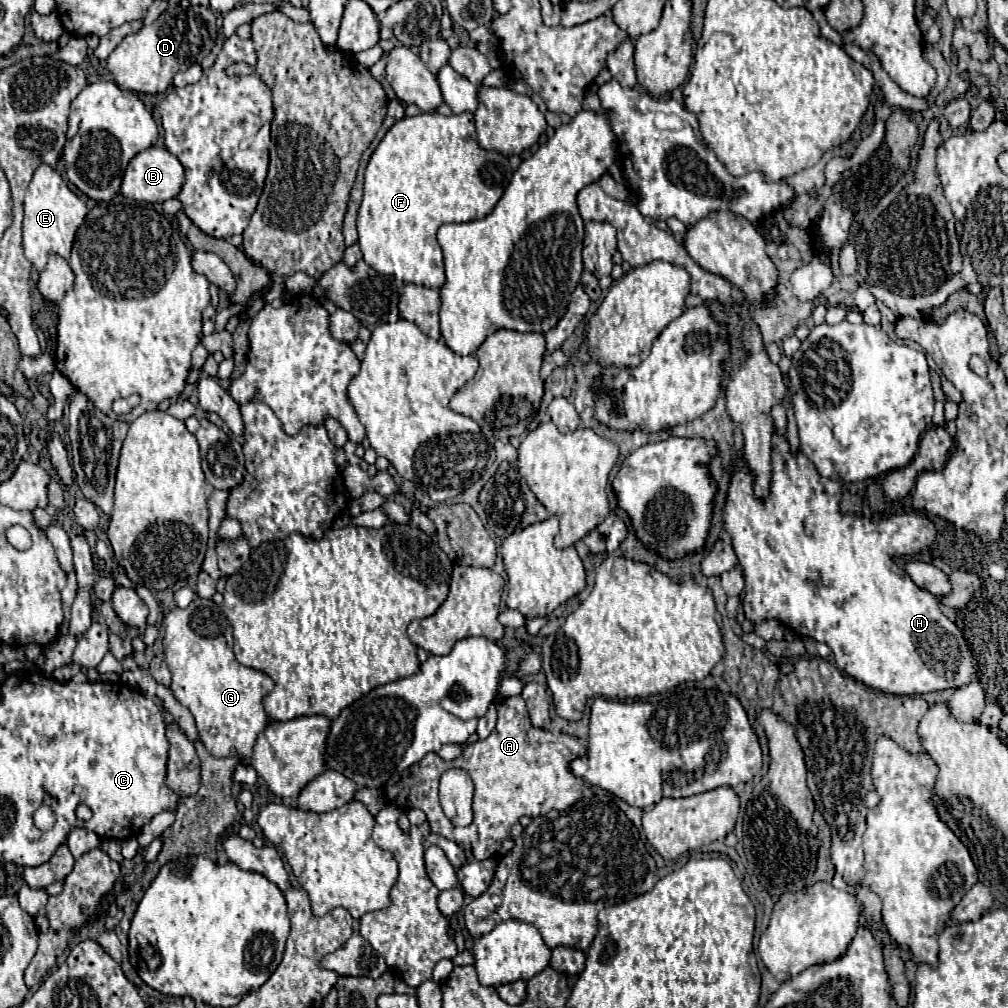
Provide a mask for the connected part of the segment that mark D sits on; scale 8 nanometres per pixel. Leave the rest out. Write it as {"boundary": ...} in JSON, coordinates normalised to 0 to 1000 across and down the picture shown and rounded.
{"boundary":[[[169,4],[153,24],[125,36],[117,44],[107,58],[107,69],[113,73],[119,87],[145,93],[165,91],[177,69],[185,69],[202,60],[202,56],[212,48],[214,36],[214,16],[208,8],[181,8],[179,4]]]}

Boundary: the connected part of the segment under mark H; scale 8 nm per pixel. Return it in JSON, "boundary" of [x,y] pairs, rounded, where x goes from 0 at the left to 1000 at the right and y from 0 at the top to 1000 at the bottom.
{"boundary":[[[772,429],[766,435],[766,486],[762,498],[750,498],[746,494],[746,474],[742,474],[736,458],[728,458],[718,502],[718,526],[726,532],[726,542],[740,573],[736,597],[740,613],[744,617],[770,613],[792,631],[819,637],[833,665],[879,688],[905,690],[958,681],[968,671],[968,665],[954,627],[935,609],[931,593],[913,585],[885,556],[889,550],[919,546],[929,532],[927,520],[913,510],[889,510],[869,520],[855,512],[833,510],[833,488],[835,478],[815,474],[806,458],[798,450],[796,454],[788,450],[782,437],[774,435]]]}

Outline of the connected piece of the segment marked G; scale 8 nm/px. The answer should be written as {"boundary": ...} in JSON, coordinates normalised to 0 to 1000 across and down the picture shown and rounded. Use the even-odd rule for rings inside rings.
{"boundary":[[[192,593],[187,603],[171,603],[163,615],[163,653],[171,667],[169,685],[173,692],[185,700],[198,728],[198,734],[214,752],[220,750],[250,750],[256,728],[266,718],[260,692],[270,687],[272,677],[258,665],[240,661],[230,647],[230,623],[220,603],[212,595]],[[214,720],[216,728],[208,730],[208,722]]]}

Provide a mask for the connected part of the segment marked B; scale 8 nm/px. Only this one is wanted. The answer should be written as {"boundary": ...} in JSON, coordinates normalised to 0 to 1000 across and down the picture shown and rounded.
{"boundary":[[[149,145],[147,149],[135,153],[127,163],[127,169],[121,177],[121,192],[137,200],[153,202],[153,200],[165,200],[169,196],[175,196],[181,183],[183,183],[183,165],[179,163],[179,159],[173,153],[169,153],[165,147]]]}

